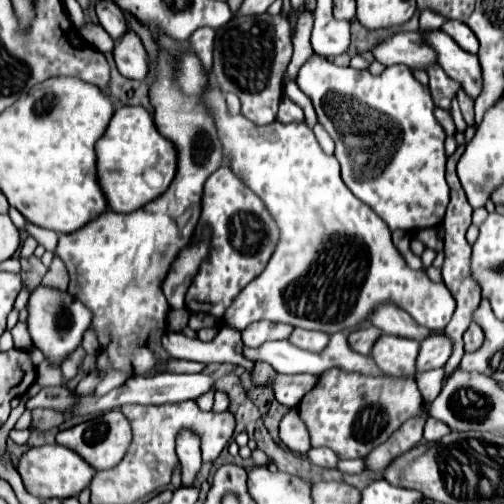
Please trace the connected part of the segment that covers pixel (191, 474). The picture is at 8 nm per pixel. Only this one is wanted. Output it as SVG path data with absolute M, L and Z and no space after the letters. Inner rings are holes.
M193 430L177 434L177 456L181 460L181 482L185 488L193 486L195 474L201 468L201 438Z

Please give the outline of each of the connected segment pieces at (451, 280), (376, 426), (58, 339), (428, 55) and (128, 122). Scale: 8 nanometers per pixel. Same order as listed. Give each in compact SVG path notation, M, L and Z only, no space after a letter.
M465 145L458 146L452 156L450 156L446 163L446 180L450 188L450 202L443 218L443 242L445 242L445 262L443 262L443 282L445 286L451 290L453 298L457 300L457 308L455 314L451 318L451 322L447 324L447 328L443 330L451 340L453 340L453 354L445 364L445 380L459 368L459 362L463 358L463 332L467 330L467 326L471 324L471 312L477 308L479 300L481 300L481 286L477 286L477 282L473 282L471 276L471 246L465 240L465 232L471 224L471 212L473 208L467 202L467 196L463 192L460 180L456 173L457 162L465 151Z
M329 368L319 376L317 386L305 394L299 404L299 414L307 424L311 444L327 446L337 452L339 458L365 458L371 450L387 442L387 438L423 406L421 392L413 378L391 378L391 376L367 376L359 372L345 372L341 368Z
M39 284L37 288L31 290L29 302L27 302L27 328L33 340L33 346L39 348L45 356L45 360L53 366L61 366L63 360L73 354L81 342L83 342L83 334L91 324L91 312L77 300L73 298L69 292L63 292L59 288L51 288L51 286L43 286Z
M397 32L373 48L375 60L379 60L385 66L393 64L405 64L409 68L425 68L429 64L435 64L435 52L429 48L419 32Z
M119 106L107 126L107 132L97 142L97 176L107 194L109 208L121 214L139 210L141 206L155 200L161 192L169 188L169 184L175 178L175 172L177 172L177 148L169 138L157 132L157 128L153 126L153 114L143 106Z

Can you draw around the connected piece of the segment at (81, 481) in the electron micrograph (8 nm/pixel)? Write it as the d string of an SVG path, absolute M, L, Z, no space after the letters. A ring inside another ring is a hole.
M45 444L39 448L31 448L21 456L17 464L17 472L21 474L25 488L41 500L49 500L49 498L65 500L65 498L77 496L81 490L85 490L91 484L95 476L93 466L87 466L87 462L77 452L59 444L53 444L53 446Z

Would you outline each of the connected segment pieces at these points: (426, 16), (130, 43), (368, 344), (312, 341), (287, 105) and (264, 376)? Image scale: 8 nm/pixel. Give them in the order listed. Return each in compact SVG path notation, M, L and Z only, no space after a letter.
M429 8L421 12L421 30L439 30L441 24L445 24L445 22L447 22L445 16L441 16Z
M129 30L121 40L115 42L115 64L117 70L131 80L145 80L149 72L149 58L147 52L139 40L139 36Z
M365 326L365 328L359 328L357 332L353 332L353 334L349 336L349 344L351 344L351 348L353 348L355 352L367 356L367 354L371 354L373 344L377 342L377 338L379 338L381 334L383 334L383 332L377 330L375 326Z
M295 328L289 340L295 342L295 346L301 346L303 350L321 352L321 350L325 350L325 346L329 344L329 334L321 334L321 332L311 332L311 330Z
M287 96L281 98L281 104L279 104L279 114L277 114L277 120L287 124L287 122L299 122L303 118L303 110L291 102Z
M257 362L257 364L255 364L255 370L253 370L253 382L255 382L257 386L265 386L267 380L269 380L273 374L275 374L275 370L273 370L267 362Z

